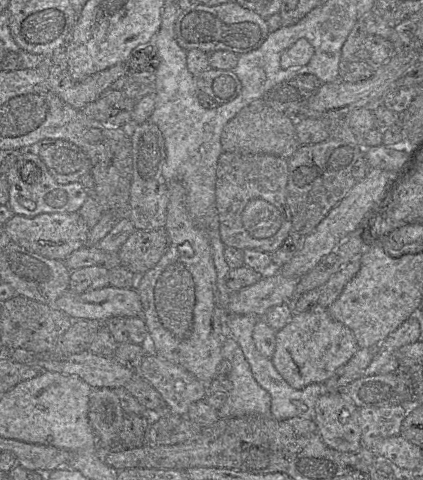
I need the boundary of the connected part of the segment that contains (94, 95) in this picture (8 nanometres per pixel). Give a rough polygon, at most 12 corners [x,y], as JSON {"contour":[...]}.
{"contour":[[66,43],[50,57],[48,82],[79,110],[129,73],[121,62],[77,81],[68,70]]}

